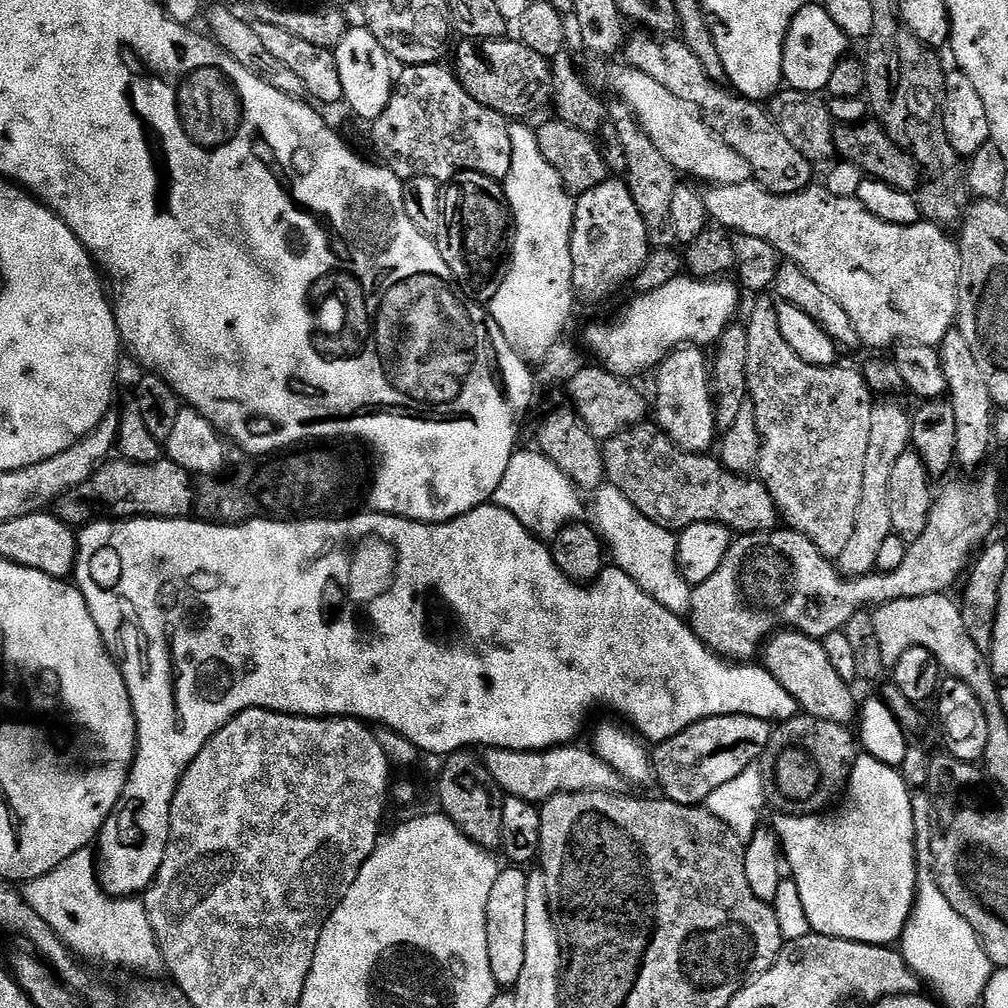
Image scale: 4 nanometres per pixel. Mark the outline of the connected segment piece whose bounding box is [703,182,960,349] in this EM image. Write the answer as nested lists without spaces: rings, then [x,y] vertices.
[[[749,182],[739,184],[738,186],[726,186],[725,184],[708,186],[703,189],[703,194],[708,215],[715,223],[717,220],[722,227],[728,228],[727,231],[729,233],[741,232],[747,236],[762,238],[766,242],[770,242],[785,261],[798,265],[805,274],[810,278],[814,278],[814,282],[818,282],[818,286],[822,286],[822,290],[826,290],[826,294],[830,294],[830,298],[834,298],[834,302],[838,302],[838,306],[842,306],[842,310],[846,310],[846,314],[850,314],[850,322],[854,322],[854,330],[858,330],[858,338],[865,349],[867,347],[890,347],[889,349],[891,349],[893,346],[906,344],[921,344],[927,348],[936,348],[940,345],[942,338],[946,338],[946,334],[953,331],[956,324],[958,278],[960,277],[959,243],[953,237],[951,240],[948,237],[951,235],[936,224],[921,222],[919,224],[911,224],[910,226],[894,226],[890,222],[882,222],[882,218],[874,218],[874,214],[870,214],[870,210],[866,210],[866,206],[862,206],[862,202],[858,199],[837,198],[834,194],[828,192],[827,187],[816,187],[809,186],[803,192],[779,196],[770,190],[766,190],[761,184]]]

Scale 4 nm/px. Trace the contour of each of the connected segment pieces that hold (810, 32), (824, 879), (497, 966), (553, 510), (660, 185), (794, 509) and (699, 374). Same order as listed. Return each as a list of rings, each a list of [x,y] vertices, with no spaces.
[[[813,2],[794,18],[784,43],[784,79],[787,87],[797,88],[803,92],[823,93],[830,82],[830,76],[840,60],[849,55],[850,41],[838,26],[834,26],[834,18],[826,14],[824,7]]]
[[[867,754],[857,755],[854,766],[852,767],[852,777],[848,779],[846,795],[842,803],[835,810],[825,811],[823,814],[814,816],[790,816],[787,814],[777,815],[774,831],[776,839],[780,842],[783,859],[786,861],[786,868],[789,868],[791,879],[795,880],[798,886],[798,894],[802,898],[802,906],[806,909],[806,918],[810,918],[812,932],[818,936],[833,936],[843,940],[861,940],[863,944],[883,944],[899,941],[904,934],[904,927],[908,924],[908,919],[912,916],[912,908],[916,905],[916,874],[918,871],[918,861],[916,850],[918,841],[916,841],[916,823],[917,809],[912,808],[912,796],[908,783],[900,777],[899,771],[891,768],[890,765],[884,765]]]
[[[520,866],[501,867],[494,886],[490,889],[490,902],[486,902],[486,950],[490,950],[490,970],[501,989],[511,989],[522,974],[522,965],[526,959],[526,882],[528,872]]]
[[[517,450],[513,452],[510,458],[510,466],[506,466],[506,474],[502,478],[502,482],[498,482],[494,503],[502,510],[514,514],[514,518],[518,518],[518,522],[522,522],[522,526],[526,526],[529,532],[539,534],[544,538],[551,538],[565,524],[571,524],[581,519],[580,495],[582,495],[582,492],[577,484],[566,474],[562,474],[562,470],[558,470],[558,466],[554,466],[554,462],[546,459],[543,452],[539,450],[533,450],[533,452]]]
[[[617,100],[611,101],[608,104],[608,113],[611,122],[614,123],[615,133],[618,134],[618,142],[622,145],[622,152],[626,157],[627,170],[624,173],[624,181],[646,222],[648,239],[653,247],[667,247],[676,240],[674,222],[670,220],[670,205],[678,183],[677,170],[659,153],[649,136],[641,130],[636,116],[624,103]]]
[[[760,298],[752,308],[752,313],[748,316],[746,327],[748,337],[746,338],[746,378],[748,379],[748,394],[750,402],[756,411],[756,425],[760,435],[760,463],[758,465],[758,479],[766,486],[766,490],[776,503],[776,511],[782,517],[789,529],[814,542],[814,546],[822,555],[835,558],[842,554],[850,539],[850,534],[854,531],[854,513],[858,511],[858,498],[862,498],[862,470],[866,467],[866,446],[870,446],[870,418],[874,407],[874,393],[864,381],[864,373],[859,367],[840,368],[841,366],[829,366],[820,368],[816,364],[811,364],[802,359],[794,350],[790,350],[790,344],[786,338],[782,338],[782,330],[778,330],[778,314],[776,304],[773,301]]]
[[[685,346],[669,352],[655,369],[656,404],[654,400],[654,420],[683,452],[707,453],[708,448],[717,443],[718,425],[716,406],[710,383],[710,364],[704,361],[699,347]]]

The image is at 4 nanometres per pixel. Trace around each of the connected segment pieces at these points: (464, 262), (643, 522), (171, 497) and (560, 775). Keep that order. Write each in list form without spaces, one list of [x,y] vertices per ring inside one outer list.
[[[460,172],[452,177],[450,187],[442,204],[444,233],[438,240],[440,253],[446,258],[446,266],[450,266],[462,292],[472,300],[491,302],[504,281],[510,259],[510,237],[514,232],[504,185],[477,172]]]
[[[610,483],[595,489],[591,523],[600,533],[613,563],[644,592],[678,617],[685,617],[692,607],[692,586],[677,570],[677,537],[671,529],[642,515],[620,490]]]
[[[112,458],[101,464],[86,482],[62,494],[54,504],[54,512],[69,526],[83,526],[97,518],[183,520],[193,515],[195,507],[194,477],[173,460],[161,458],[153,464],[139,464]]]
[[[561,746],[542,752],[515,752],[509,748],[489,748],[482,759],[501,793],[539,805],[554,794],[567,792],[620,792],[622,777],[587,747]]]

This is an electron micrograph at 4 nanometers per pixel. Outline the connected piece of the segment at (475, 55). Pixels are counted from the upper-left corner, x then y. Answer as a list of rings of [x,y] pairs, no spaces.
[[[516,38],[461,39],[459,43],[454,71],[470,98],[482,102],[482,106],[505,118],[526,118],[532,111],[549,103],[552,95],[552,66],[542,54],[536,54]]]

